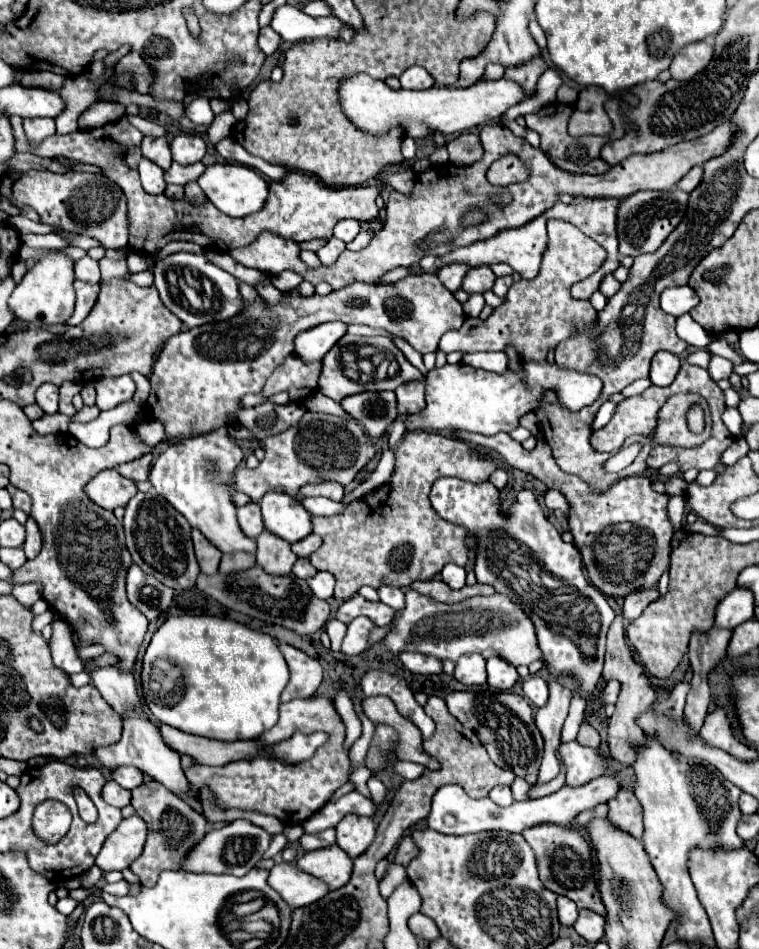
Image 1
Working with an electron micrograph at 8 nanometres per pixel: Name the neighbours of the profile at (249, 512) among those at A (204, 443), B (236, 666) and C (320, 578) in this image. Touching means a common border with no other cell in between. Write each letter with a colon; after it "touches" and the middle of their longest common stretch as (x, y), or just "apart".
A: touches (240, 527)
B: apart
C: apart

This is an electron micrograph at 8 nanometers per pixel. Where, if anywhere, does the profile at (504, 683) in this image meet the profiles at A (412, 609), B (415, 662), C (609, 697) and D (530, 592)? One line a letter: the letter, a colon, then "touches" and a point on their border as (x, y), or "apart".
A: touches (502, 659)
B: apart
C: apart
D: apart

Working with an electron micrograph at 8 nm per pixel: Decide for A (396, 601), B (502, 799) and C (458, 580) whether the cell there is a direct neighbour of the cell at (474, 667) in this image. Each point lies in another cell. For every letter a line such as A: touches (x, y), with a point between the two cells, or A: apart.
A: apart
B: apart
C: apart

